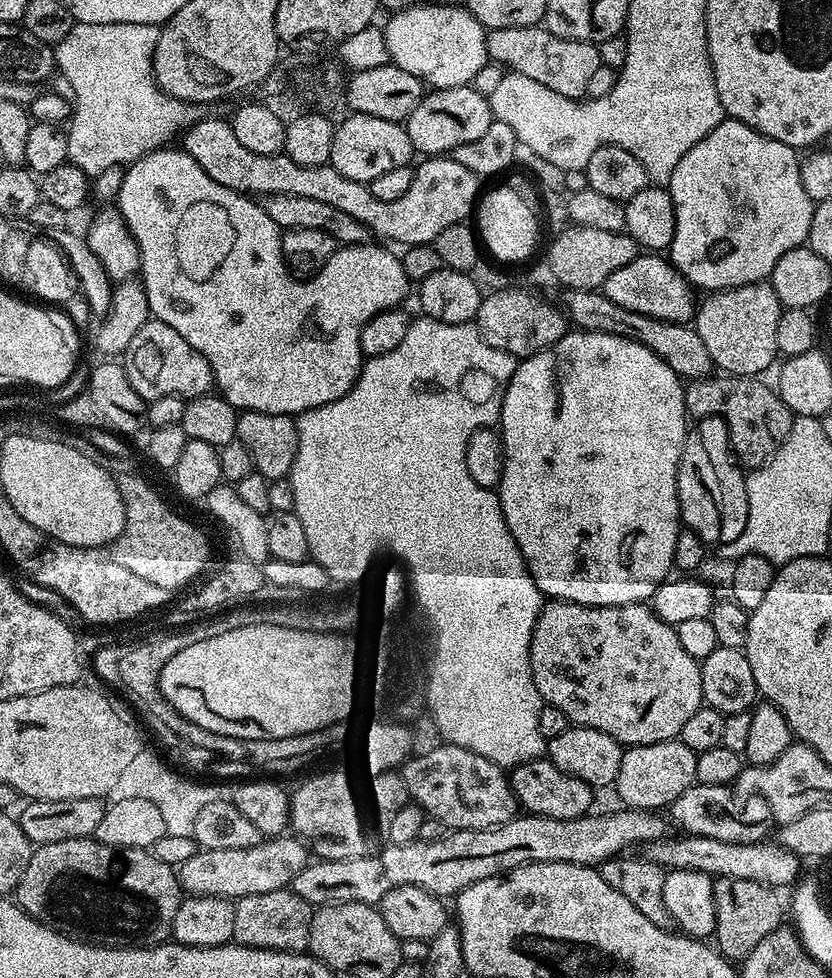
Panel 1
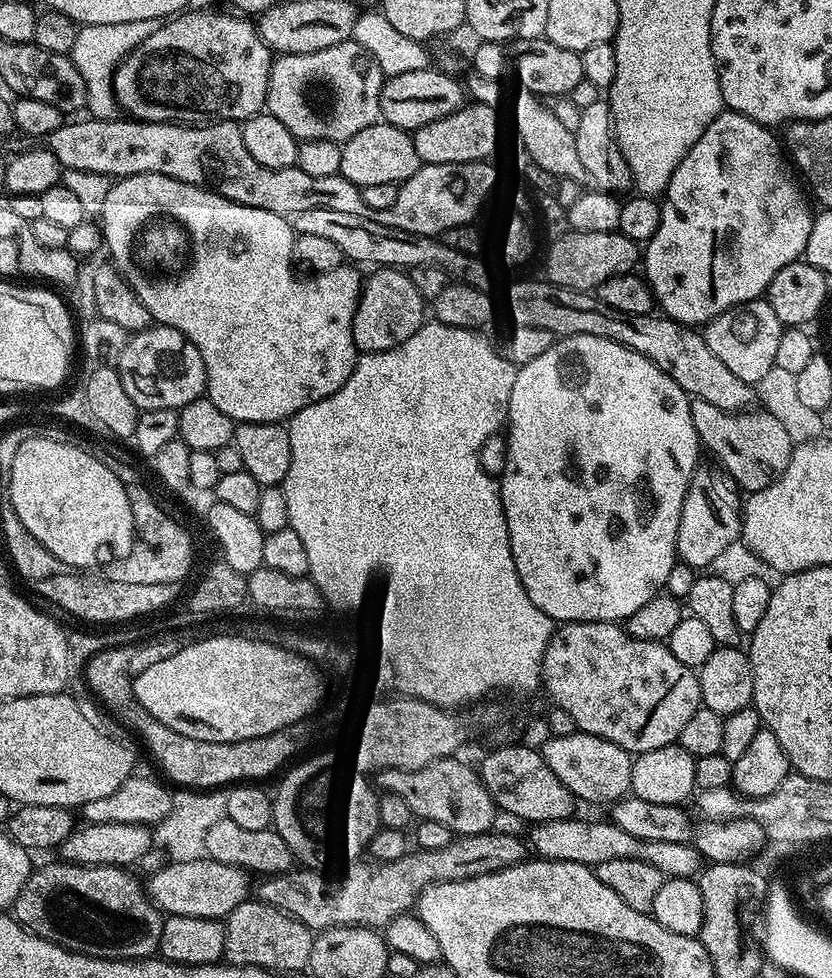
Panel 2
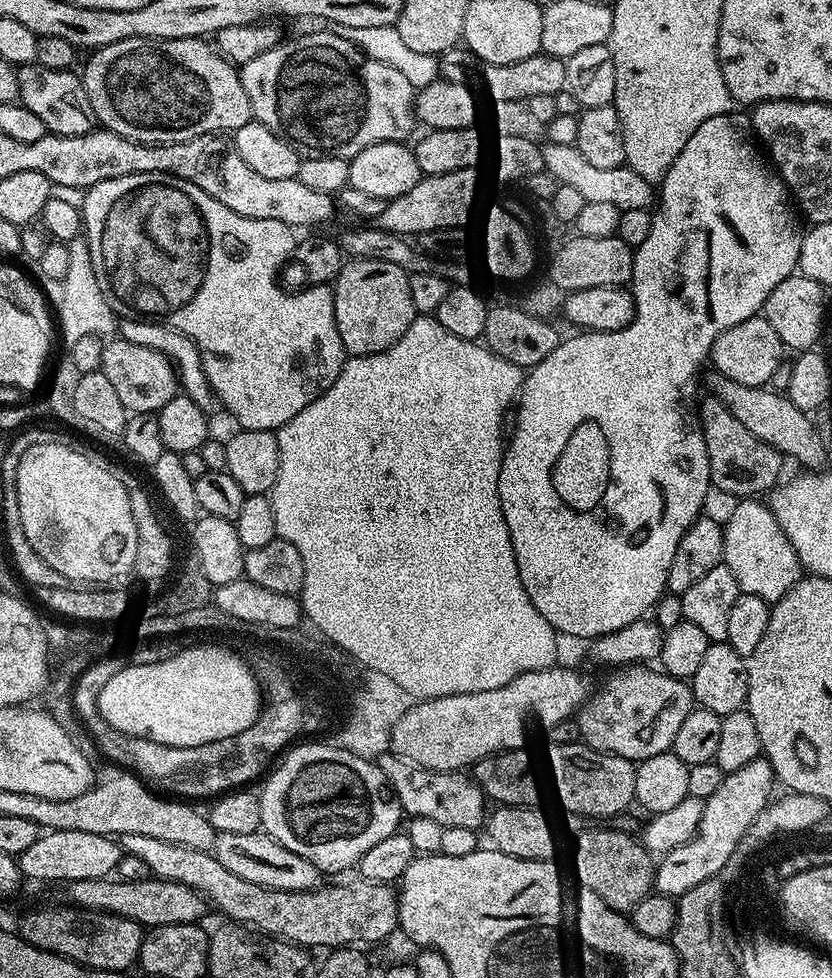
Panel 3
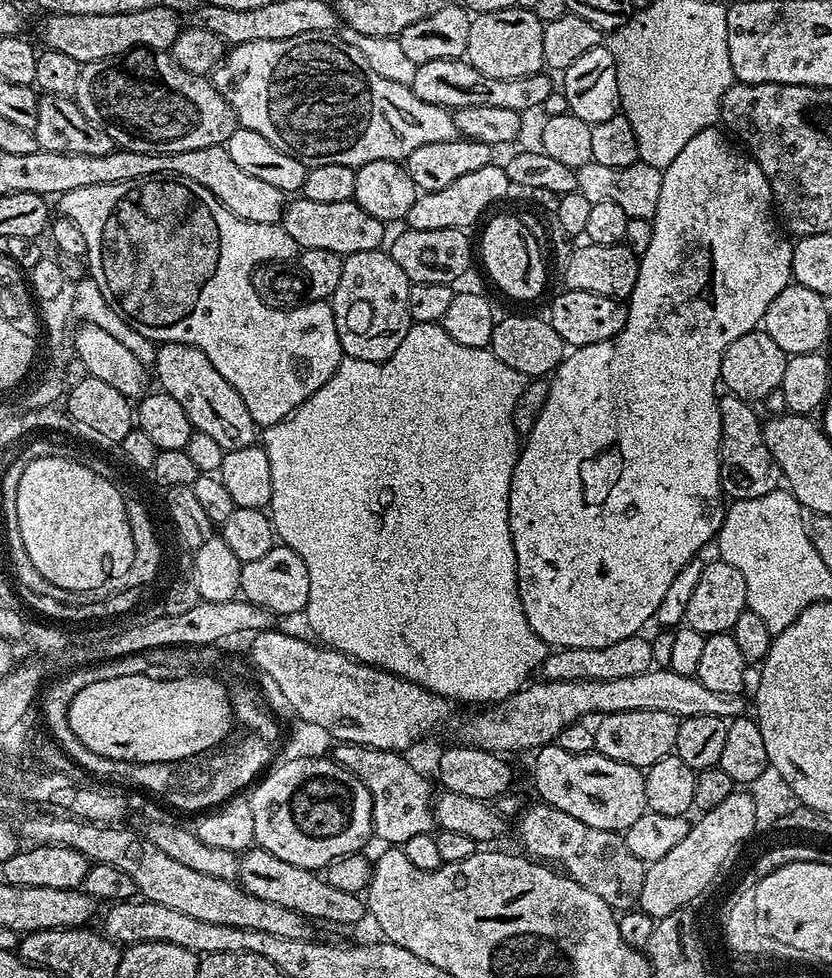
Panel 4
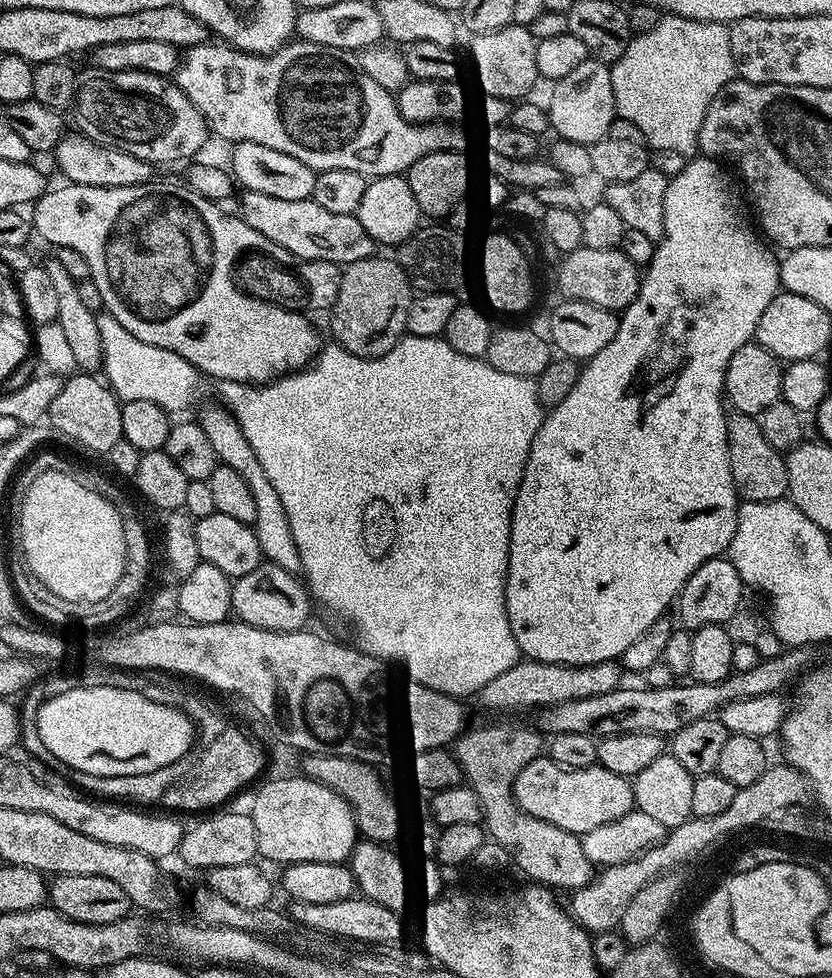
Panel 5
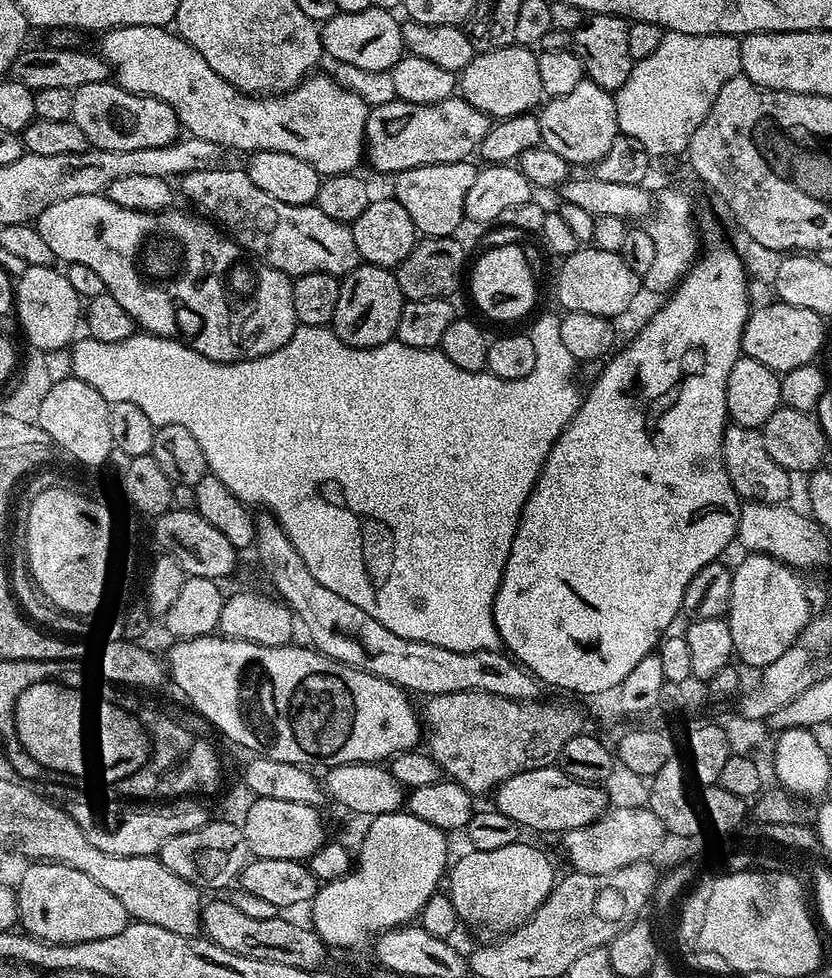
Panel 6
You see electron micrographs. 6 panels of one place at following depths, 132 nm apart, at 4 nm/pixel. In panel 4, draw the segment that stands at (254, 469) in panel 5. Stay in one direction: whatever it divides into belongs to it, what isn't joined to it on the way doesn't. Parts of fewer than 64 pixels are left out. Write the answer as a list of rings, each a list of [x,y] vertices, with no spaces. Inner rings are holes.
[[[178,342],[161,344],[156,349],[155,368],[154,380],[160,383],[157,384],[159,391],[170,394],[170,398],[174,398],[174,402],[186,410],[186,418],[190,418],[195,431],[214,438],[214,442],[218,442],[225,452],[242,450],[257,443],[258,426],[254,418],[250,418],[246,402],[242,402],[242,394],[238,394],[238,390],[234,390],[234,386],[230,386],[230,382],[226,382],[218,370],[214,370],[210,358],[206,358],[202,350]]]

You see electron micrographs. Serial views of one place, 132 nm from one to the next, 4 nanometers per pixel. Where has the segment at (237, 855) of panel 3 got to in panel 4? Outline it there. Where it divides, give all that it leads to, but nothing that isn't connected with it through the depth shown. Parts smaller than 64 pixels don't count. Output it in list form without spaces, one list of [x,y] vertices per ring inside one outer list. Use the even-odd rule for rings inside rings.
[[[249,848],[239,857],[239,862],[238,883],[245,892],[266,902],[286,906],[286,910],[294,910],[299,916],[303,916],[305,921],[325,920],[328,924],[356,924],[366,916],[365,901],[357,893],[338,890],[338,886],[330,886],[327,880],[313,869],[290,866],[290,862],[274,858],[274,854],[264,848]]]

